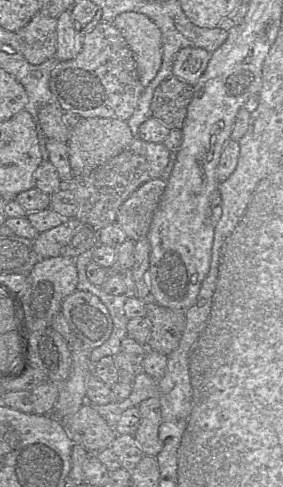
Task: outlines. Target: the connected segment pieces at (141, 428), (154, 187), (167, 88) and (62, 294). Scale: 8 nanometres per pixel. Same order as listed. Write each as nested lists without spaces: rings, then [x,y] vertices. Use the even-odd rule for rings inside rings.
[[[158,396],[143,400],[138,406],[140,424],[134,434],[134,438],[147,456],[157,456],[162,449],[162,441],[159,438],[161,424],[161,404]]]
[[[161,177],[145,182],[120,206],[116,222],[129,239],[137,242],[147,238],[166,185]]]
[[[175,76],[165,79],[158,85],[152,97],[152,116],[170,130],[182,130],[193,95],[193,86],[190,84]]]
[[[60,256],[43,258],[32,268],[27,275],[26,288],[20,291],[30,332],[51,326],[53,319],[62,310],[64,299],[77,289],[77,283],[75,259]]]

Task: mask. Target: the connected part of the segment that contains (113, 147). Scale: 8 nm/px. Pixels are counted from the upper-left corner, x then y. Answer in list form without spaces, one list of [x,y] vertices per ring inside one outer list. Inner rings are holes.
[[[82,118],[75,127],[70,129],[68,139],[69,162],[73,176],[90,173],[121,153],[134,139],[126,121],[117,118]]]

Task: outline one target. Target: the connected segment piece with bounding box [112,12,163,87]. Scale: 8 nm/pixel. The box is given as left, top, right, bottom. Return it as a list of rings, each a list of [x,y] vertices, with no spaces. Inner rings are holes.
[[[123,12],[112,24],[119,30],[130,47],[143,87],[157,75],[163,58],[162,34],[158,26],[138,12]]]

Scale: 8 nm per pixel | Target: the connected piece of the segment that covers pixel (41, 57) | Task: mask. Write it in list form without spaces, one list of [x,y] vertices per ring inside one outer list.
[[[38,12],[27,25],[15,31],[19,36],[20,51],[30,64],[38,65],[56,56],[56,28],[57,17],[45,16]]]

